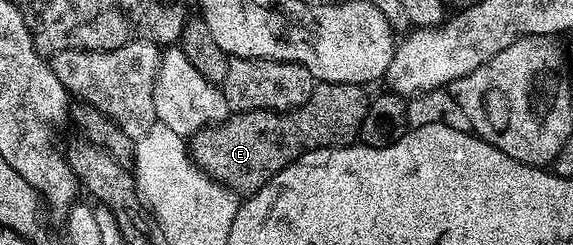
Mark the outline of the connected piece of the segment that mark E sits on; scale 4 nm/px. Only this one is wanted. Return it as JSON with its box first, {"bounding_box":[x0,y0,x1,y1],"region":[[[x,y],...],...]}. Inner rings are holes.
{"bounding_box":[191,83,370,198],"region":[[[318,83],[313,90],[313,96],[299,108],[291,112],[239,112],[230,115],[229,119],[220,124],[210,124],[198,132],[191,140],[191,155],[193,160],[213,180],[218,180],[232,192],[248,198],[258,192],[279,170],[288,164],[295,164],[305,152],[314,152],[316,148],[339,148],[354,143],[360,137],[363,118],[369,109],[370,97],[365,96],[366,89],[359,84],[323,84]]]}

